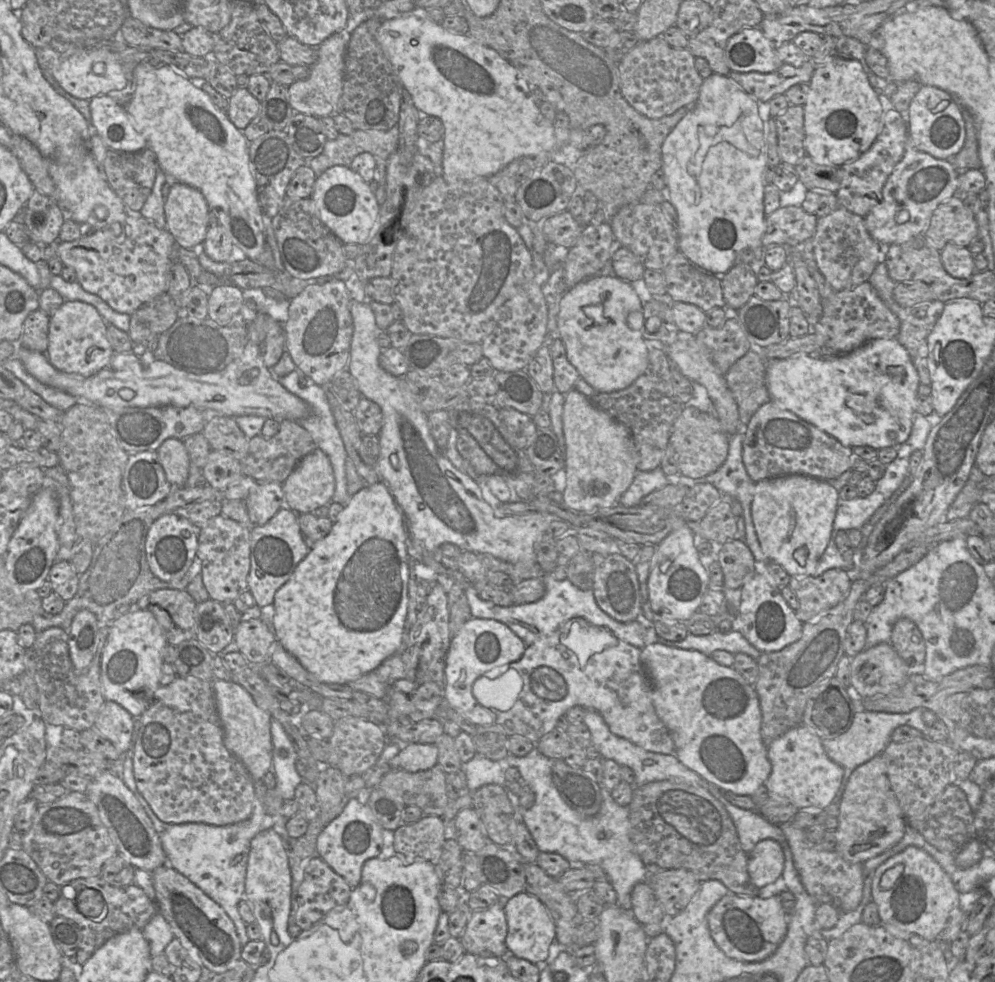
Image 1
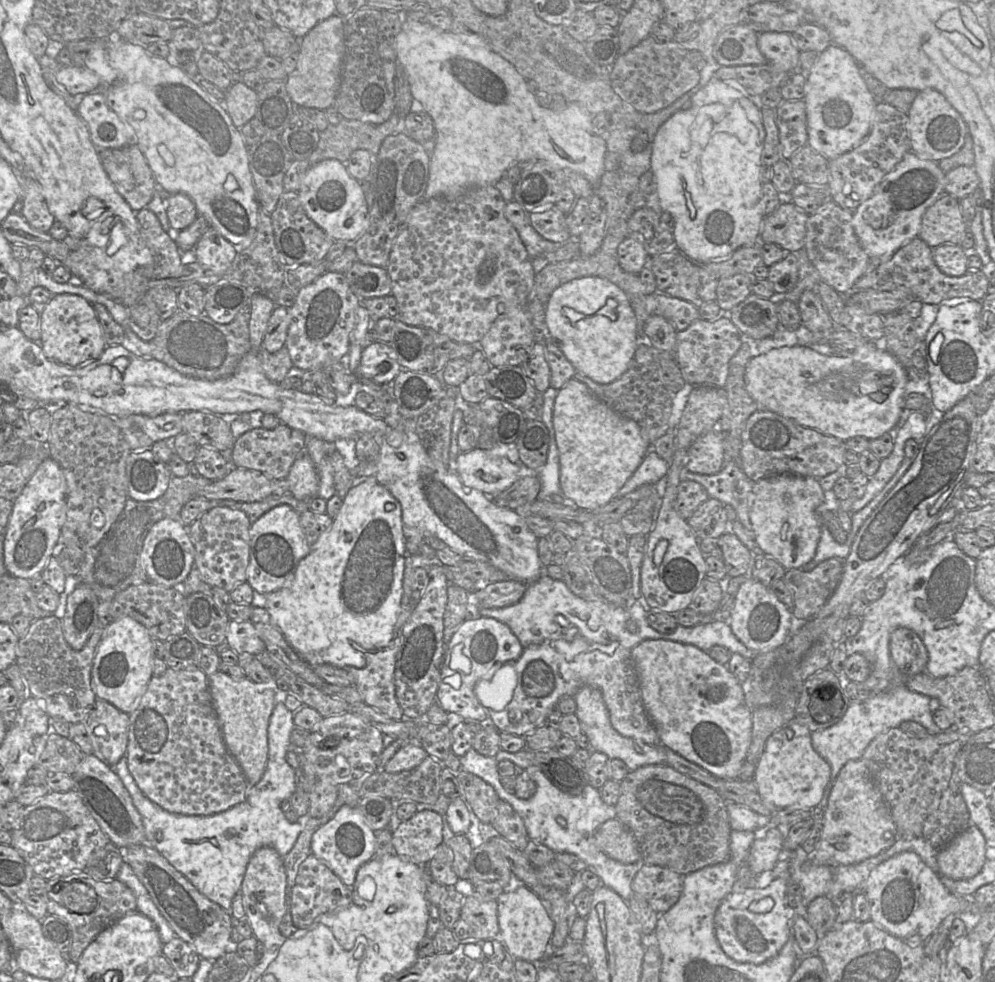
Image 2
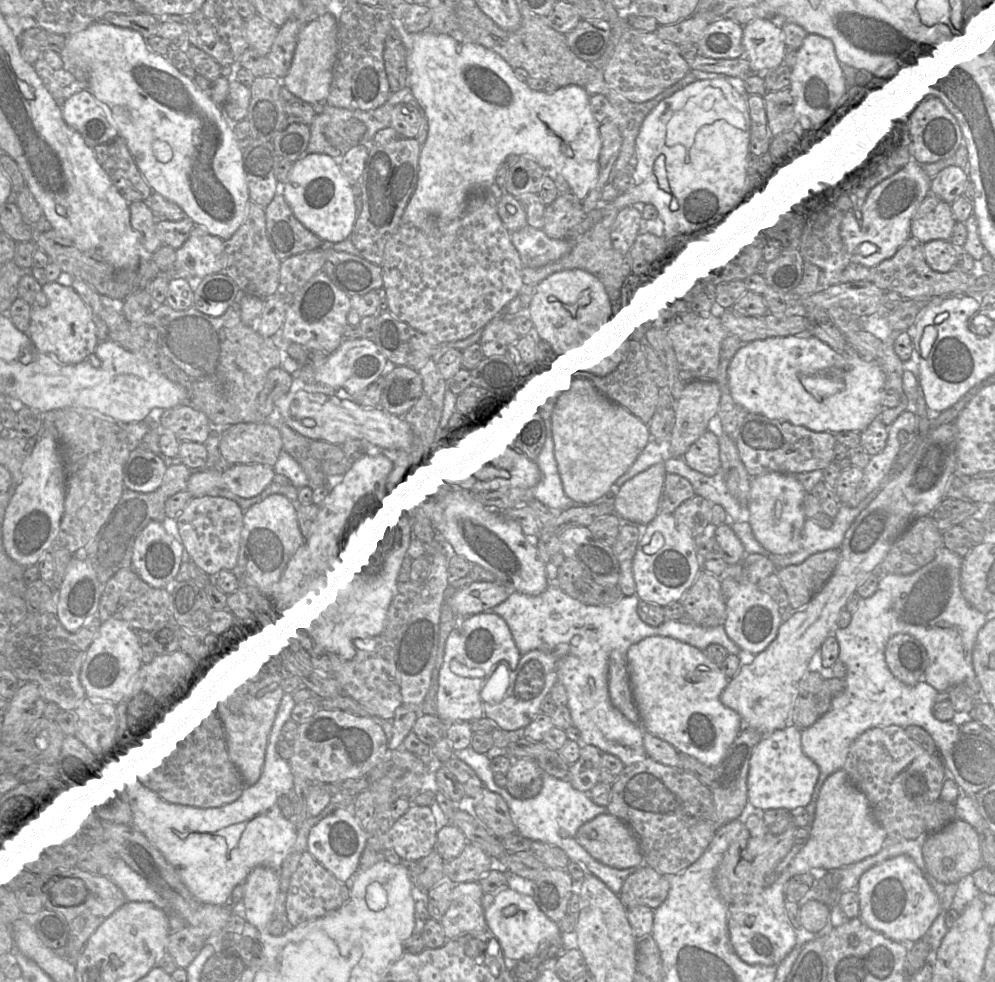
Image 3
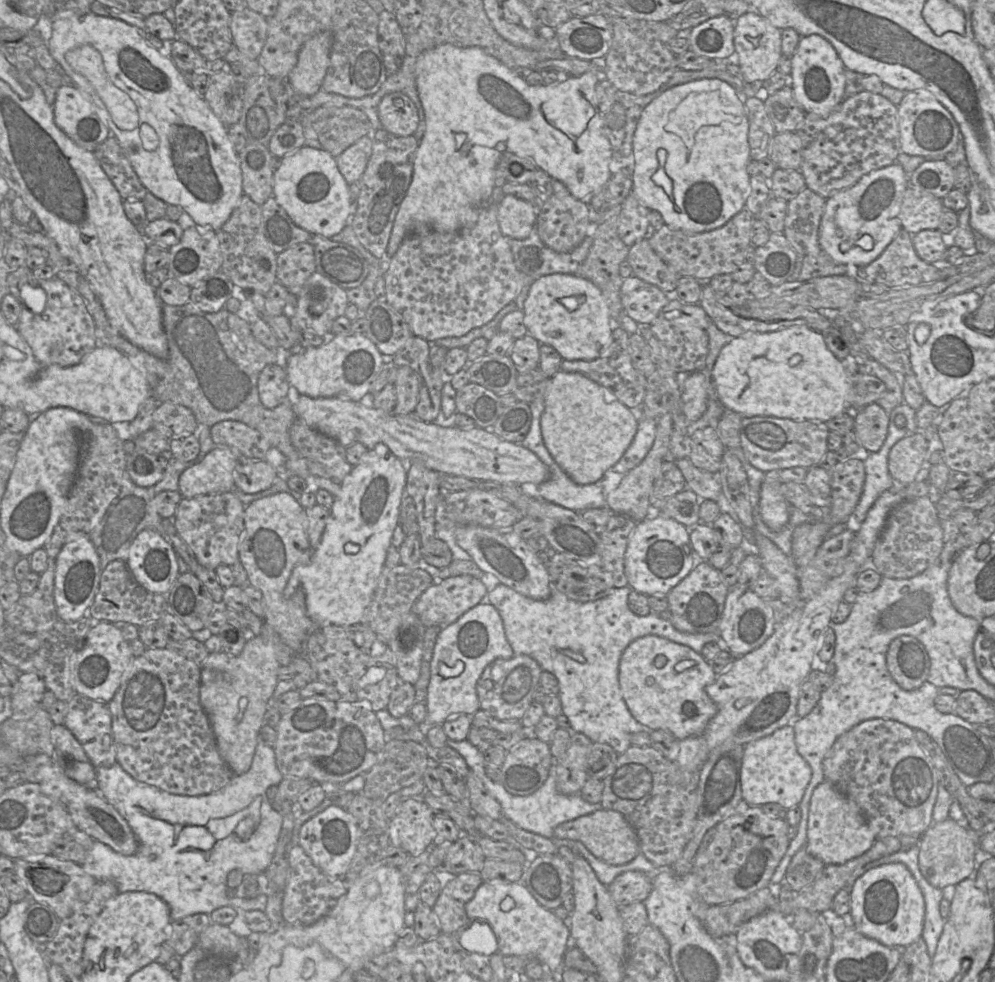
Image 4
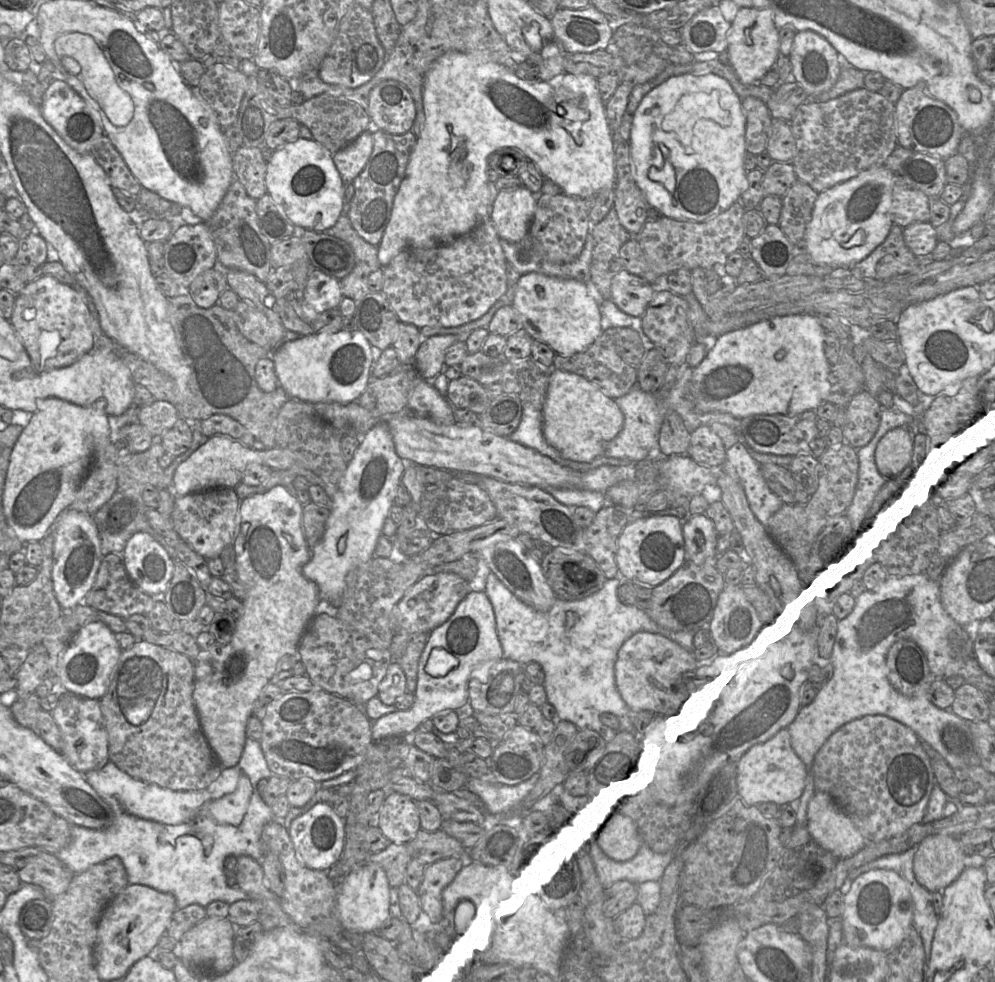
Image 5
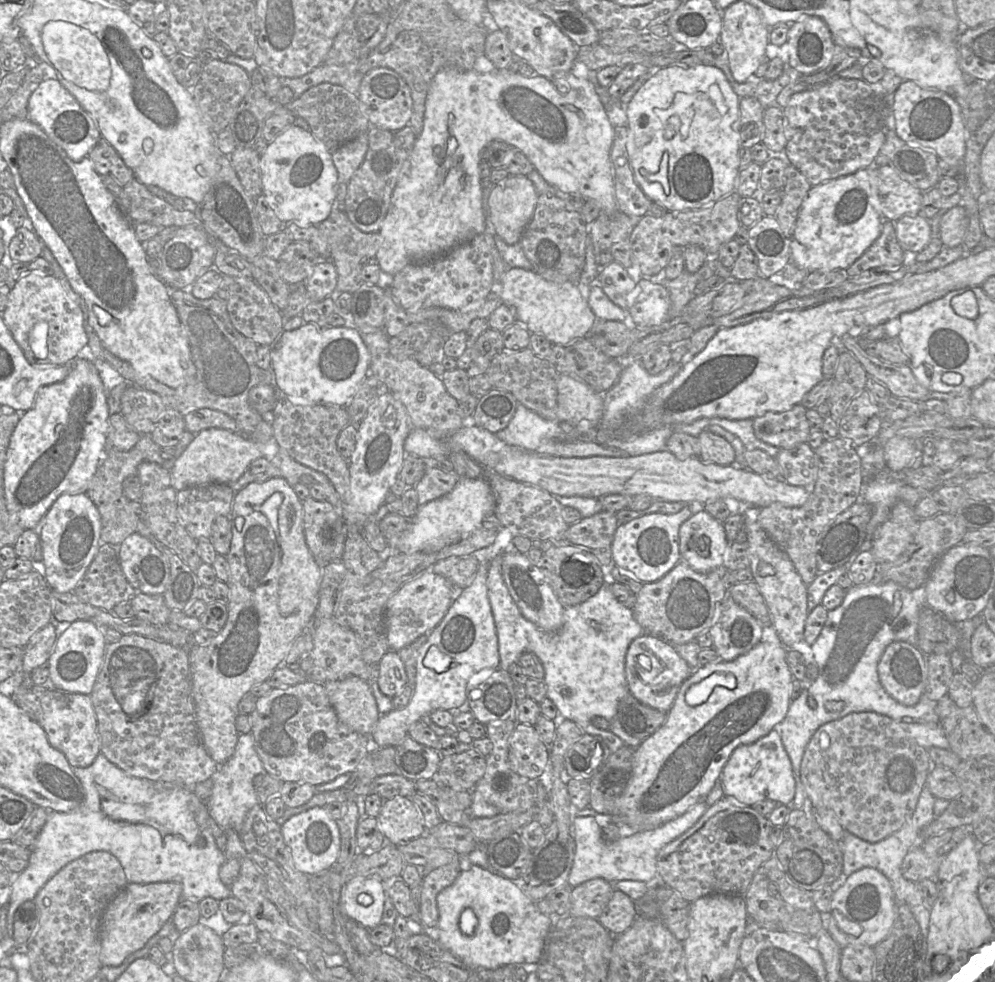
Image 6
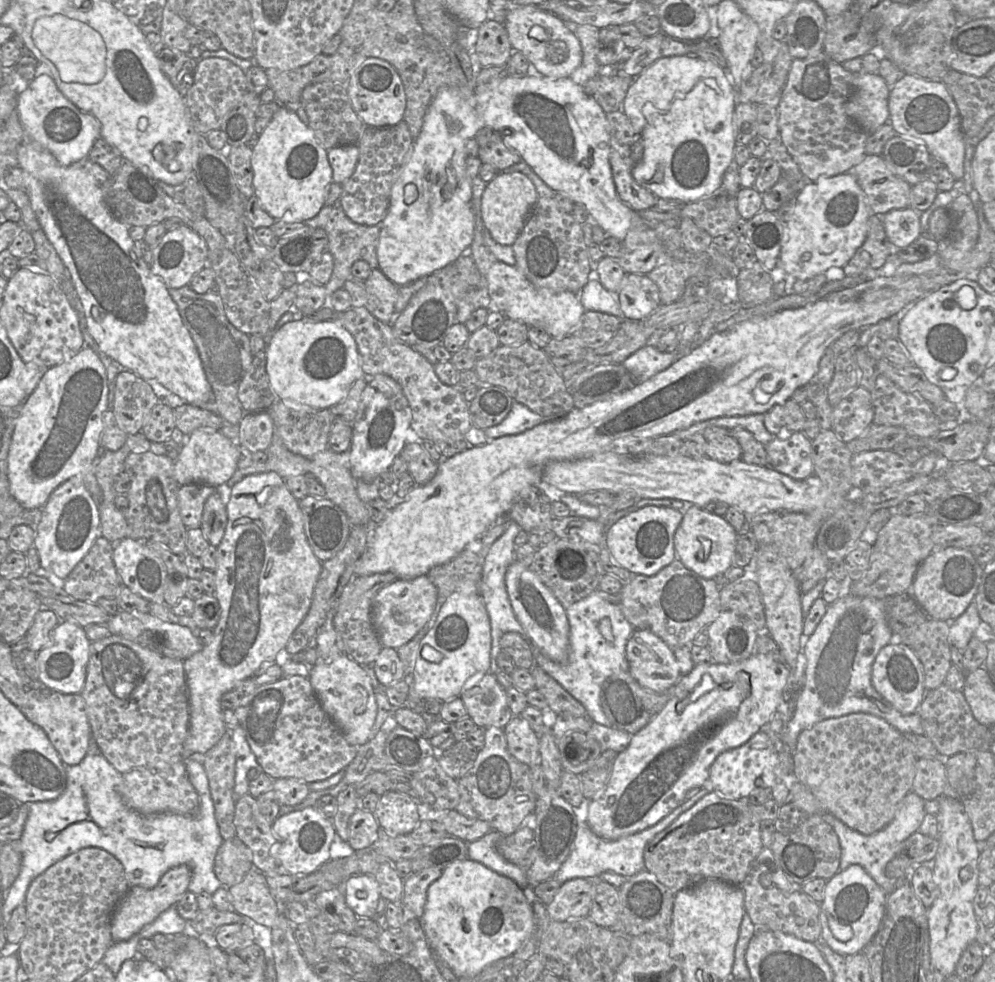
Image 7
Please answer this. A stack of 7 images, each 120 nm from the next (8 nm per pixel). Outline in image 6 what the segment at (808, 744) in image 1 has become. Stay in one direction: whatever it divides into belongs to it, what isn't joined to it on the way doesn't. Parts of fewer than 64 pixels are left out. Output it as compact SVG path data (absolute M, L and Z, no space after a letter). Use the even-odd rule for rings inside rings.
M777 730L749 745L734 749L723 767L719 783L724 797L732 798L740 805L752 806L763 800L790 805L795 796L795 780L790 758Z

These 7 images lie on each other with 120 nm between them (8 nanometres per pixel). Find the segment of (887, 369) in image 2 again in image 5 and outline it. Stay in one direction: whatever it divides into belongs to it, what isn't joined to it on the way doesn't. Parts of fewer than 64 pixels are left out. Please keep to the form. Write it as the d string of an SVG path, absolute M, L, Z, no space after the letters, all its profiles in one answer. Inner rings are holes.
M801 313L764 319L750 326L718 336L713 346L708 350L705 358L693 369L690 398L693 401L694 407L700 412L725 412L738 419L744 419L754 415L782 414L793 416L807 410L817 410L822 403L827 402L827 396L830 391L829 374L832 365L828 362L825 355L825 332L816 315Z

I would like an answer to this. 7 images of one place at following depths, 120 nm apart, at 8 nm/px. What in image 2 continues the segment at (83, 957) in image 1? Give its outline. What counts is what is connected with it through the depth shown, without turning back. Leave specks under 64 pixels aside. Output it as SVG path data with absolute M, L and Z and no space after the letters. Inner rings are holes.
M83 871L81 873L73 873L68 876L61 877L59 882L67 883L72 881L80 881L94 888L97 894L97 905L91 913L79 914L73 912L66 908L64 904L58 903L51 897L48 897L47 893L42 895L42 898L47 904L47 911L49 914L62 917L69 923L73 934L73 941L69 954L71 961L77 963L86 947L103 930L110 927L127 914L137 911L137 901L134 892L116 878L112 880L97 880Z

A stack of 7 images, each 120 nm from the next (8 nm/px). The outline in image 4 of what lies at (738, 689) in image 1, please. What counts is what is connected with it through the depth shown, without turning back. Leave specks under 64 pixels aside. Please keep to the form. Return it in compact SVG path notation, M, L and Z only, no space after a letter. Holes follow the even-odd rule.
M647 635L632 641L623 651L619 663L621 695L631 715L647 730L666 730L676 739L700 735L717 713L706 687L717 678L707 660L691 648L656 635Z

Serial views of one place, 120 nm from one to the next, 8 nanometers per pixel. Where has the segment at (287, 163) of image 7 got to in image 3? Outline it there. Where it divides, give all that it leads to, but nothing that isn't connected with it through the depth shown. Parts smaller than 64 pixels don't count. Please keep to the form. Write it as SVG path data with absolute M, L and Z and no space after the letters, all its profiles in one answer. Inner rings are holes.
M313 153L296 160L283 196L294 216L323 242L337 243L350 236L357 218L352 185L331 156Z

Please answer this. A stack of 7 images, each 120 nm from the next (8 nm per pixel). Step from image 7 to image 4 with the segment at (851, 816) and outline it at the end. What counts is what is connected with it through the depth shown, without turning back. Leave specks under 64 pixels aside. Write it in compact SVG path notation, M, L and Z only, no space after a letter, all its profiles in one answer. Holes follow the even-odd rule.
M881 718L862 721L837 738L822 766L824 781L832 783L857 804L876 839L923 835L933 824L938 773L909 726Z

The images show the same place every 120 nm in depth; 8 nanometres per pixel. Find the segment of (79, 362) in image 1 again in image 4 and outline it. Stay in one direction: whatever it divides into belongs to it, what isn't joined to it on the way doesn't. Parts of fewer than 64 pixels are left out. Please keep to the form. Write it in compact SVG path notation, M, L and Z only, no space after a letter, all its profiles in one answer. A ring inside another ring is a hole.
M56 277L39 280L38 286L47 296L44 310L36 313L26 303L22 305L16 329L41 364L63 367L76 365L97 346L95 324L86 301L76 290Z

